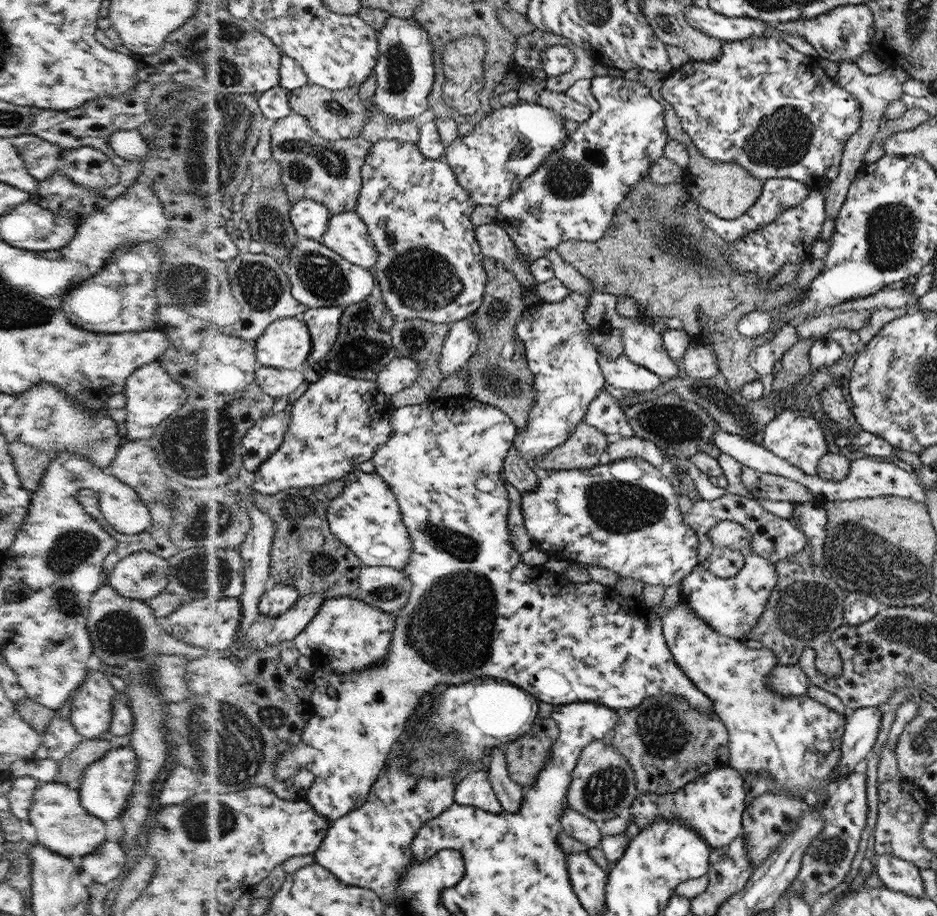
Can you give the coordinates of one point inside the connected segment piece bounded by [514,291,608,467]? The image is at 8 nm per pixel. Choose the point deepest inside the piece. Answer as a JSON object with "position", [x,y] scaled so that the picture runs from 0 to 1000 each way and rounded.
{"position":[606,412]}

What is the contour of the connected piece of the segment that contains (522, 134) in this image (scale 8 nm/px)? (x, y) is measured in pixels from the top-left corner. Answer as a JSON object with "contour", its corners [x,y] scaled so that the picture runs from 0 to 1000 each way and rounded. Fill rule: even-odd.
{"contour":[[[555,109],[551,116],[535,116],[506,136],[501,147],[487,150],[477,164],[478,178],[486,184],[491,202],[512,223],[531,225],[549,214],[558,198],[576,183],[604,155],[600,128],[576,112]]]}

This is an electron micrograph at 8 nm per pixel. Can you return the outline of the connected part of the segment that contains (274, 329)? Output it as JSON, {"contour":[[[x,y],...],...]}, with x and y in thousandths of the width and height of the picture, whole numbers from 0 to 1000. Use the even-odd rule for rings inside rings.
{"contour":[[[318,346],[291,352],[273,374],[279,400],[299,404],[320,404],[336,380],[332,356]]]}

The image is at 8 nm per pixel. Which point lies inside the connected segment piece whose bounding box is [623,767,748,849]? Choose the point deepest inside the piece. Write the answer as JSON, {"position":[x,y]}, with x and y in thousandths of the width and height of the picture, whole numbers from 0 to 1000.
{"position":[762,879]}

